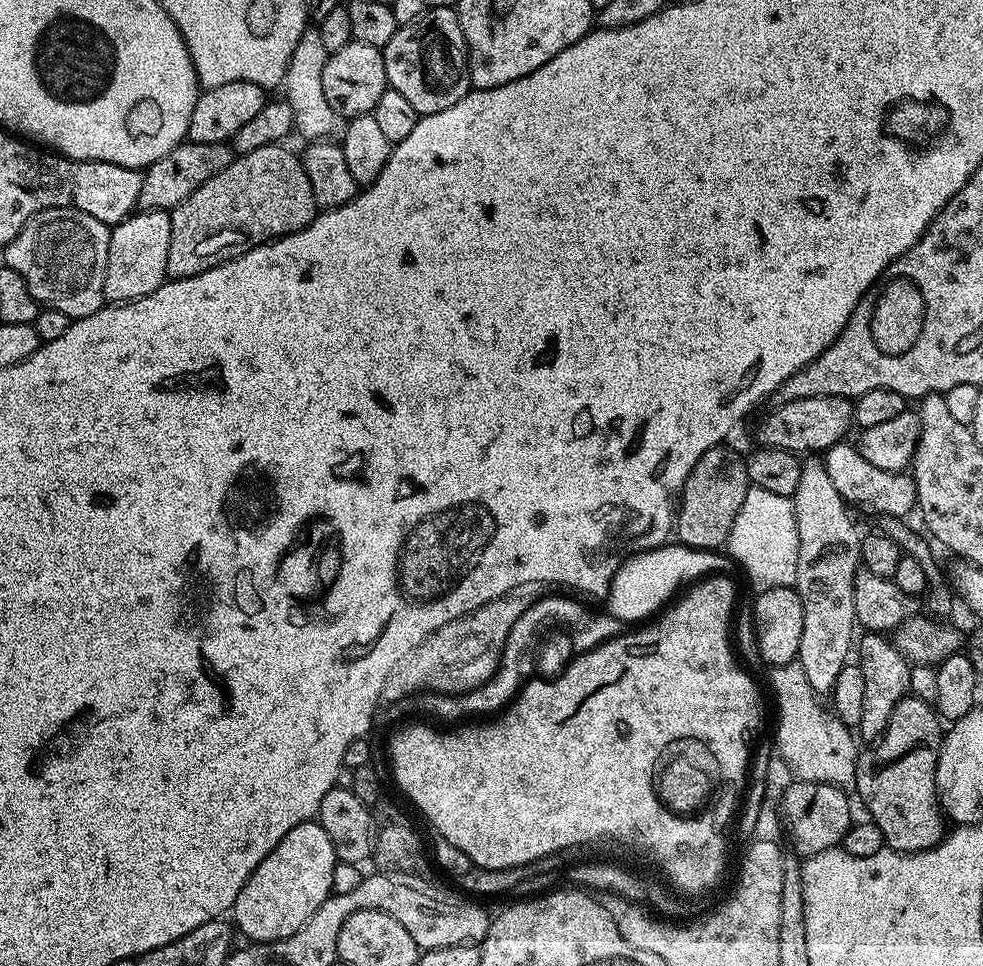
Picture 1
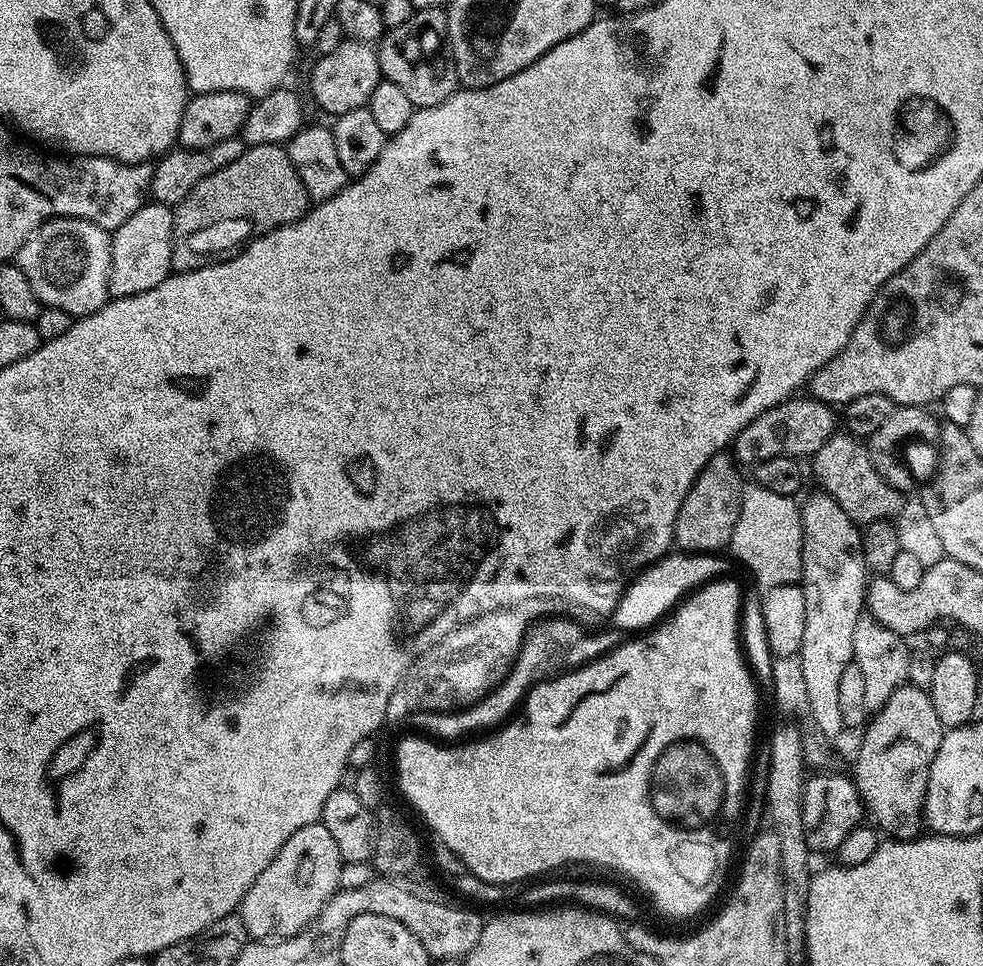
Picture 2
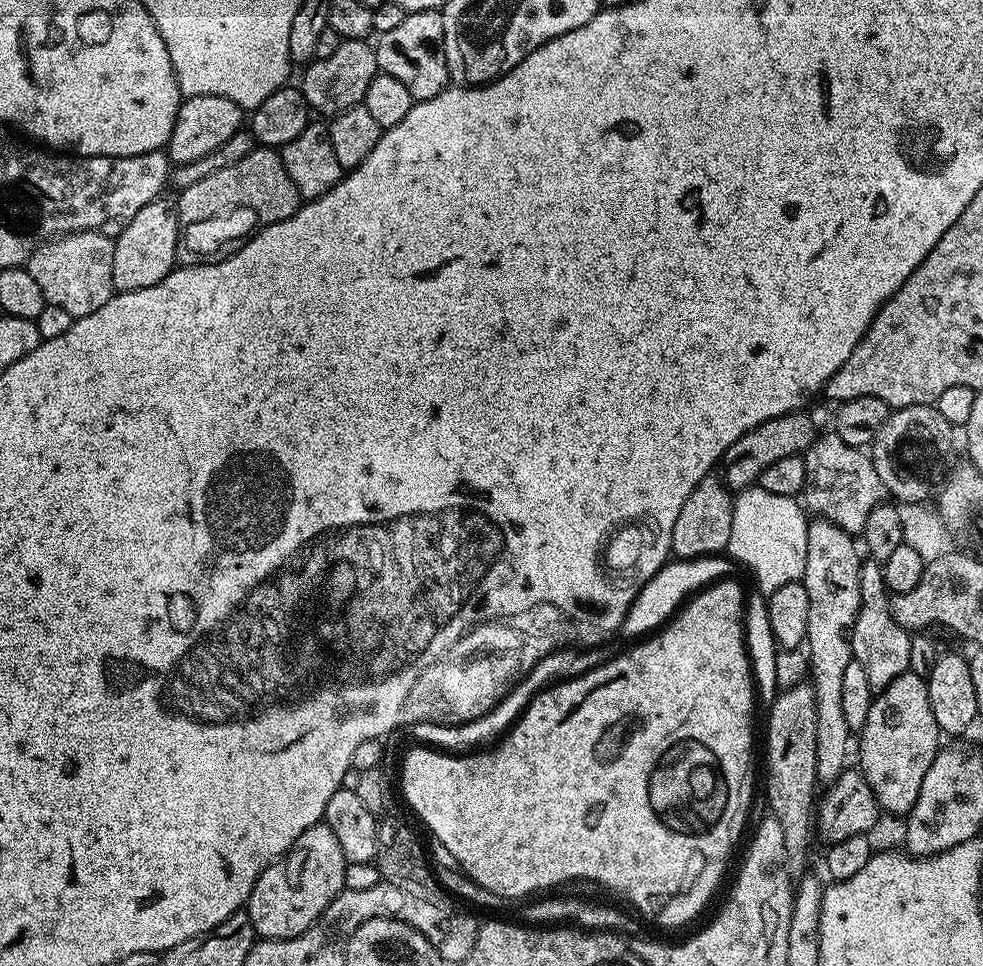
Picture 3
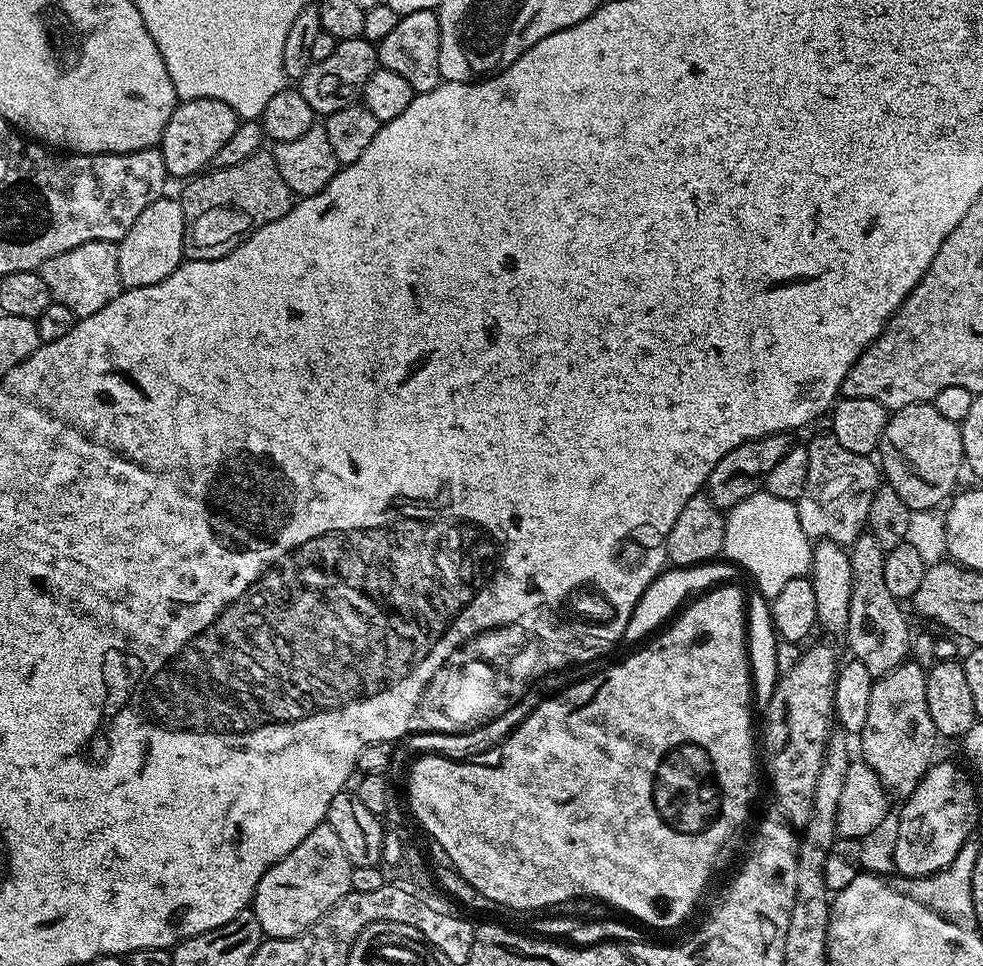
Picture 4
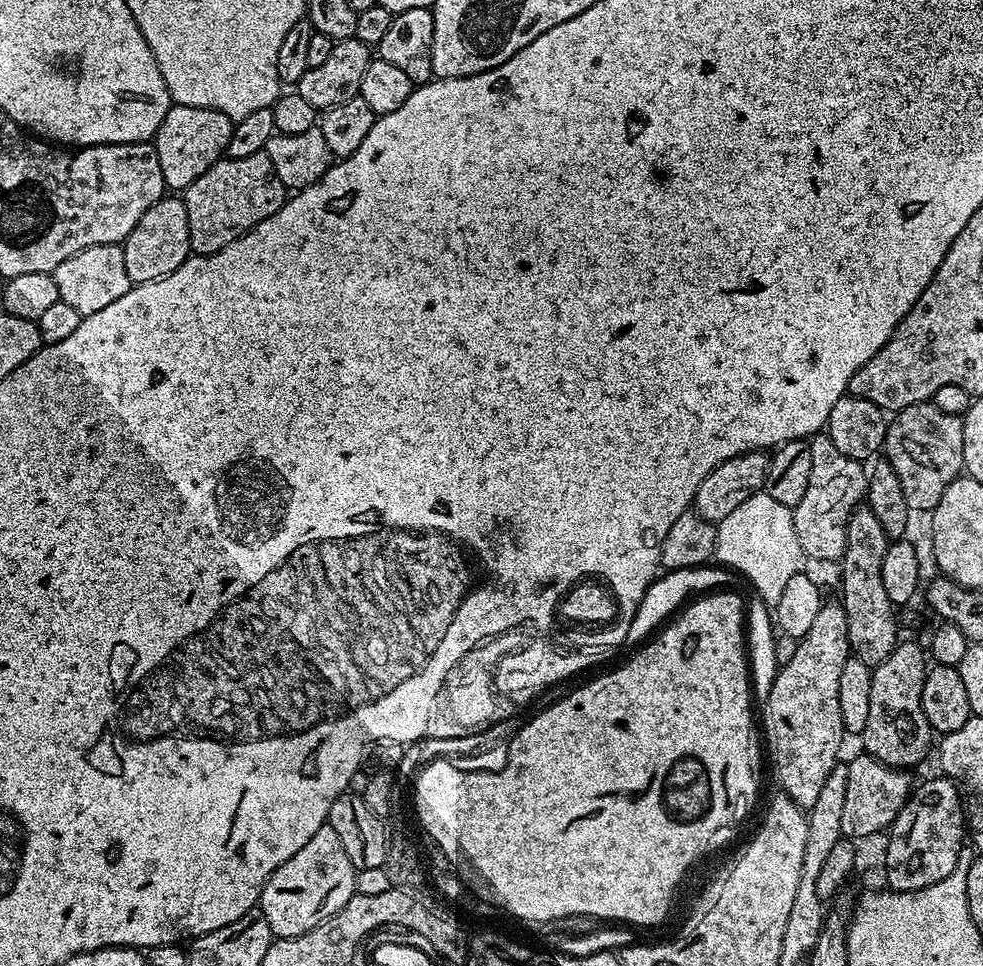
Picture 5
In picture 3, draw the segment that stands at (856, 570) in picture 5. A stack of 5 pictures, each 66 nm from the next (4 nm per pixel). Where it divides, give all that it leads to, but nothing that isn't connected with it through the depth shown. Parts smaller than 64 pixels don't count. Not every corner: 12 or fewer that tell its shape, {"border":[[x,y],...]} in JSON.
{"border":[[860,565],[852,659],[883,690],[910,668],[883,567]]}

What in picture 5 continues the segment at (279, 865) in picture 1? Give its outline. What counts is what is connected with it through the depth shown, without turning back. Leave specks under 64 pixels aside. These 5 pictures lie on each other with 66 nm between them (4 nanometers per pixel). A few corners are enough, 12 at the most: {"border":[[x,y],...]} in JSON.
{"border":[[320,828],[270,874],[258,910],[301,936],[356,895],[338,834]]}

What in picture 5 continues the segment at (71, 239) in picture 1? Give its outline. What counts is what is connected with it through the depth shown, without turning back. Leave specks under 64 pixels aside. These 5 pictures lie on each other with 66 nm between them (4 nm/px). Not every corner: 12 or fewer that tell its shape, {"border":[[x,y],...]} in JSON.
{"border":[[90,246],[51,274],[89,316],[133,285],[123,247]]}

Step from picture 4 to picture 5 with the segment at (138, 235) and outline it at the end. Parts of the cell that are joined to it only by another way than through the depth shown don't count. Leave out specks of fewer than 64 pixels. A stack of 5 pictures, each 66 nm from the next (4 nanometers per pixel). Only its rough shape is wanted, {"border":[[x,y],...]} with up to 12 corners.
{"border":[[183,199],[154,202],[123,242],[126,274],[145,284],[192,252]]}

